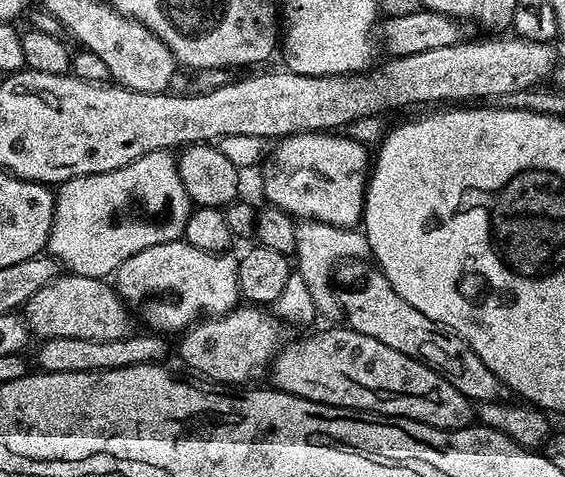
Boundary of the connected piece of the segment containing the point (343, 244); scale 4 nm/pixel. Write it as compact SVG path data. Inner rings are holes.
M301 220L294 225L295 230L295 270L301 274L310 289L311 300L318 315L337 314L337 296L331 283L335 271L346 260L365 260L370 257L369 241L364 229L347 226L332 226L312 220Z

